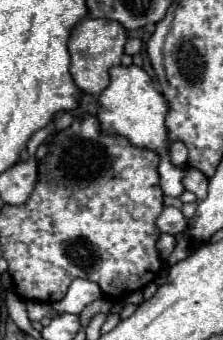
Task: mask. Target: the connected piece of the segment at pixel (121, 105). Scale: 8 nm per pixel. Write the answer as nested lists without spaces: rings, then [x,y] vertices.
[[[116,65],[110,69],[110,83],[98,97],[98,119],[100,119],[102,133],[124,135],[136,147],[146,147],[146,149],[158,151],[158,155],[160,155],[160,165],[158,165],[160,187],[164,191],[164,195],[178,197],[184,191],[182,177],[184,177],[186,165],[174,167],[168,159],[168,147],[166,147],[168,137],[166,137],[166,127],[164,127],[166,111],[168,111],[166,99],[162,97],[162,93],[158,93],[154,89],[152,79],[148,77],[148,73],[142,67]]]

